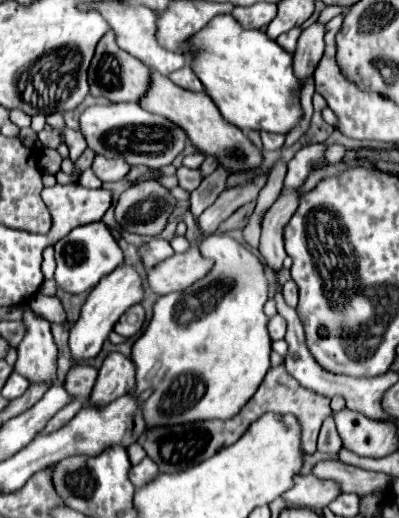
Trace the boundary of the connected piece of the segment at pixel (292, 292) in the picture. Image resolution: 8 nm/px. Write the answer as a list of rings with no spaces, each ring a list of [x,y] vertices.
[[[288,280],[286,284],[284,284],[284,288],[282,288],[282,294],[284,294],[284,300],[286,300],[286,304],[288,306],[296,306],[298,304],[298,286],[296,286],[296,282],[294,280]]]

